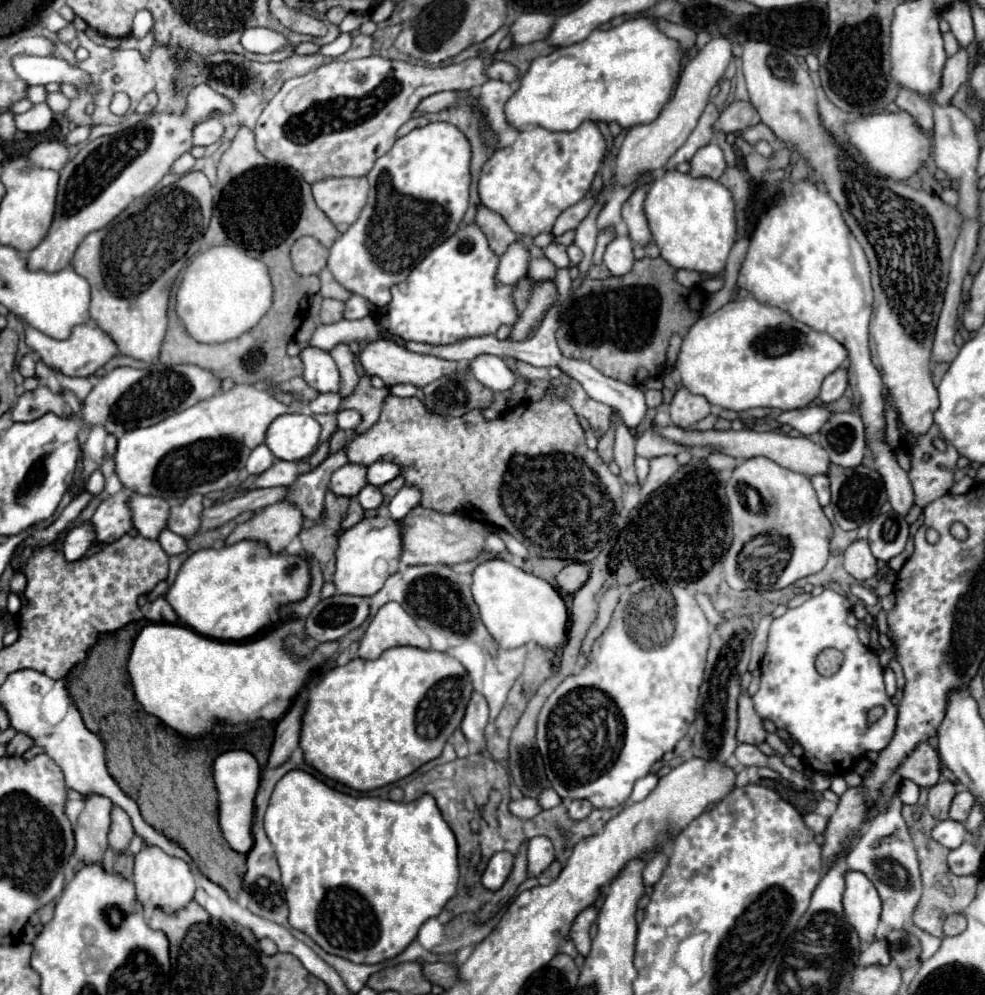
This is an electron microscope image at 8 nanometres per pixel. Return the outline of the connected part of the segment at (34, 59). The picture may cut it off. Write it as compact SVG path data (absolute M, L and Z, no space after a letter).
M19 54L11 58L11 66L15 68L15 74L25 80L29 86L33 84L73 84L73 86L85 86L87 74L79 68L71 68L65 60L59 58L45 58L45 56L27 56Z

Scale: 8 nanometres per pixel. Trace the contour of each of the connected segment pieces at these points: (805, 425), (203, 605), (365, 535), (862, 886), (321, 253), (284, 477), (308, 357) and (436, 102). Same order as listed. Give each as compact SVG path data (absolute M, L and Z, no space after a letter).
M811 404L811 406L805 406L805 408L779 412L779 416L775 420L779 424L789 424L791 428L799 430L803 436L811 436L811 434L819 432L819 428L827 422L829 416L831 416L829 410L825 410L823 406Z
M237 542L221 550L207 548L191 554L165 600L177 612L179 620L195 632L213 640L247 640L261 632L279 604L301 600L307 594L311 576L305 560L291 554L269 554L257 542Z
M381 514L377 518L363 518L359 524L343 532L335 548L335 588L339 594L349 596L373 596L385 584L385 580L397 572L401 556L399 522Z
M847 872L845 876L845 894L843 908L849 918L849 924L857 930L861 940L867 940L875 934L881 916L879 892L863 872Z
M311 236L299 238L291 248L291 260L295 272L301 276L319 274L327 266L327 252L329 248L323 248L319 240Z
M277 460L267 472L263 472L253 488L271 488L271 486L289 486L299 474L309 472L307 462L285 462Z
M303 346L299 354L303 362L303 380L317 392L339 390L339 370L329 352L315 346Z
M437 92L433 96L427 96L419 104L419 110L421 112L441 112L441 110L447 110L455 104L457 104L457 92Z

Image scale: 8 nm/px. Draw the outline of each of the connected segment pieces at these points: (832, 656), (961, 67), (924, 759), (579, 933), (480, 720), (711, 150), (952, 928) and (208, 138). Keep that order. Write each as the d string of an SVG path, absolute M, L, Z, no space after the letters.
M833 648L823 650L817 656L817 672L823 676L831 676L841 668L841 662L843 662L843 654L839 650L833 650Z
M963 48L955 56L947 58L947 62L943 66L941 86L935 92L935 96L931 96L935 100L935 104L949 104L951 98L955 96L955 92L969 80L967 64L969 64L969 54Z
M921 742L913 750L913 754L905 758L905 762L899 766L897 772L903 778L913 780L921 788L931 788L931 786L935 786L939 782L939 776L941 776L939 754L931 744Z
M585 908L585 910L577 916L577 920L575 920L573 928L571 928L571 940L573 940L573 944L575 944L575 948L579 950L581 956L587 956L589 950L591 950L589 928L591 928L591 922L593 922L595 918L597 918L595 908Z
M473 692L469 704L467 704L467 710L465 710L465 718L461 722L461 732L465 734L465 738L473 744L479 746L479 750L483 752L487 742L485 742L485 726L487 726L487 718L489 718L489 708L487 708L487 702L481 694Z
M709 142L701 150L697 150L697 154L693 156L693 160L689 164L691 164L689 176L695 176L695 178L713 178L713 180L717 180L725 170L723 152L715 142Z
M953 914L953 916L949 916L949 918L945 920L943 932L945 932L945 936L957 936L957 934L961 934L965 928L967 928L967 920L965 920L965 916L961 916L961 914Z
M209 118L205 122L201 122L199 126L195 126L193 130L193 144L195 146L209 146L213 142L219 142L223 136L225 128L217 118Z

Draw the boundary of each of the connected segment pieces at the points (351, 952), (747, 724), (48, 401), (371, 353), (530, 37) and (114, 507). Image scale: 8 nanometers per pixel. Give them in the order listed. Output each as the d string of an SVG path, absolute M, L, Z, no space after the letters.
M297 768L275 784L265 812L265 832L281 868L281 882L289 904L289 924L305 932L325 952L357 964L379 964L399 956L415 940L419 926L439 916L457 890L455 834L429 794L413 802L349 796Z
M747 694L739 696L739 726L737 726L737 740L739 742L747 742L747 744L755 744L759 746L761 742L765 742L765 728L761 724L759 714L755 712L751 698Z
M39 386L33 392L23 392L17 404L11 410L15 422L31 422L41 418L47 412L55 412L61 416L71 414L71 408L65 404L61 394L53 394L47 386Z
M379 338L379 340L373 340L365 346L363 350L363 368L369 376L379 376L387 386L393 386L393 384L415 384L415 386L425 386L437 378L441 378L443 374L451 374L455 372L457 368L457 362L449 362L449 360L443 360L443 358L437 358L437 356L429 356L429 354L417 354L417 352L411 352L399 344L395 344L393 340L385 340L385 338Z
M521 14L509 28L509 34L513 38L515 46L525 46L537 40L545 40L551 26L553 26L555 18L547 16L547 14Z
M117 492L105 498L97 512L93 514L93 524L97 530L97 542L115 542L117 538L129 534L133 530L131 524L131 508L129 508L129 494Z

